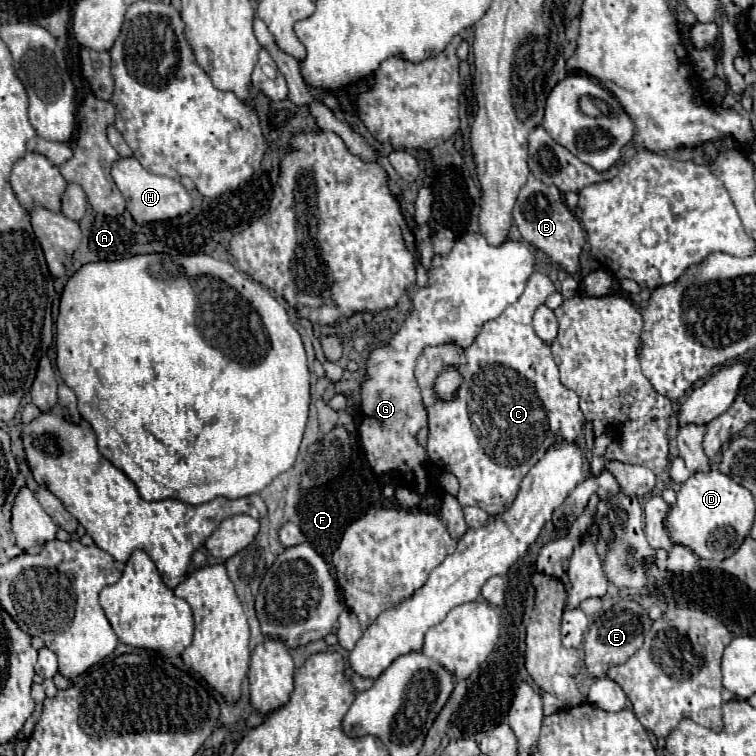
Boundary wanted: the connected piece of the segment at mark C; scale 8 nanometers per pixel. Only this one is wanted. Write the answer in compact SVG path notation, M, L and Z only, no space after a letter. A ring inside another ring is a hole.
M533 272L521 298L515 304L507 306L499 318L485 322L483 330L477 334L477 338L469 348L461 350L461 346L453 346L453 342L445 342L445 346L427 346L417 358L415 378L419 382L423 406L429 418L427 452L429 458L439 468L457 476L461 484L457 500L461 506L479 506L491 516L501 514L513 504L513 498L517 496L523 476L537 464L539 458L543 458L547 448L553 446L553 442L561 442L561 440L575 442L577 436L581 434L585 418L583 412L579 410L579 396L559 382L559 370L553 360L551 346L541 338L537 338L531 324L535 310L555 290L557 288L549 280L549 276L541 272ZM443 364L453 364L463 374L463 384L457 390L457 396L451 404L437 402L433 392L433 382L441 372ZM467 400L471 400L471 414L469 414ZM471 430L477 440L473 446L471 446Z

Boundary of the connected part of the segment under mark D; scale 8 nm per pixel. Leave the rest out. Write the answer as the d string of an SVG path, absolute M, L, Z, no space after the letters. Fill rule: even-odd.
M711 468L709 472L695 472L681 484L677 502L671 508L665 526L675 544L691 548L699 558L721 562L737 552L741 542L749 536L755 520L755 502L751 492L733 482L727 474Z

